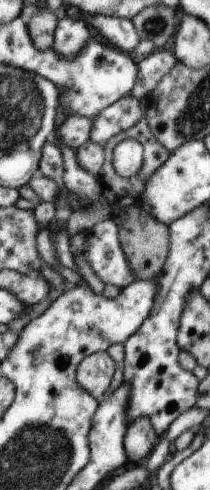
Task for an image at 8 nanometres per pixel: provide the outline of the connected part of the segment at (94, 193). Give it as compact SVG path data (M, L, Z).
M52 136L52 141L55 141L56 145L63 151L65 157L65 177L63 177L63 187L71 189L75 195L81 195L83 201L87 203L95 203L99 199L99 195L102 195L102 189L100 185L99 177L91 175L87 169L83 169L79 165L77 159L77 151L69 145L63 145L59 141L59 137Z

